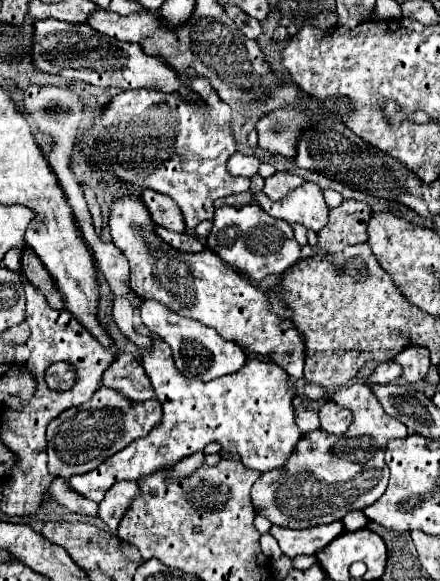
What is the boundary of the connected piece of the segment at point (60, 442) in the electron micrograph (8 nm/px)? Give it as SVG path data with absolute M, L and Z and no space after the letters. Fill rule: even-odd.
M100 387L94 397L78 407L66 409L56 417L46 431L48 437L48 471L56 477L70 479L72 475L82 475L96 469L100 463L110 459L114 453L124 449L134 439L140 439L152 431L162 419L160 401L130 403L124 395L114 389Z

